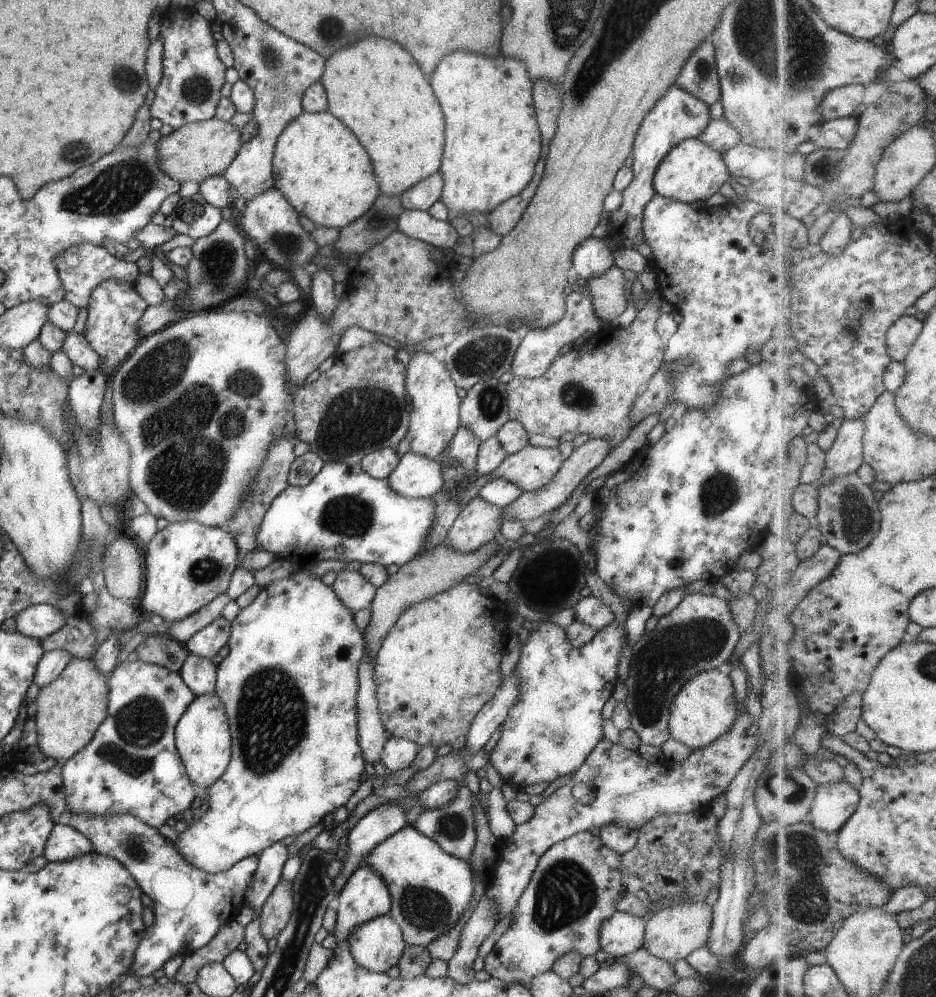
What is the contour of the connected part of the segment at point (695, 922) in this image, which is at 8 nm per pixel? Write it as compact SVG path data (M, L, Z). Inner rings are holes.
M691 900L665 907L653 913L644 922L642 946L651 956L672 963L685 958L692 950L706 944L712 921L712 906L705 901Z

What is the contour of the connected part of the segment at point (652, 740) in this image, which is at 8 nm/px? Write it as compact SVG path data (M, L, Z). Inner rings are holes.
M700 593L684 596L677 606L657 619L651 631L643 631L630 647L627 678L620 688L626 691L623 701L630 714L630 728L636 732L640 744L659 747L670 737L669 709L675 693L694 674L726 662L739 633L727 602L715 594Z

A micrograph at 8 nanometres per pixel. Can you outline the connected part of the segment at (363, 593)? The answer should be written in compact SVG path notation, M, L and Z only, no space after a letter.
M341 569L331 584L336 597L352 612L369 605L376 588L356 570Z

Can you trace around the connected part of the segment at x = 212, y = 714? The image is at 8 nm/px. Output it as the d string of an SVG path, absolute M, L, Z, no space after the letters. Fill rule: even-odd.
M216 693L197 695L187 705L174 728L174 745L185 769L185 780L200 792L211 786L227 768L231 737L223 703Z

